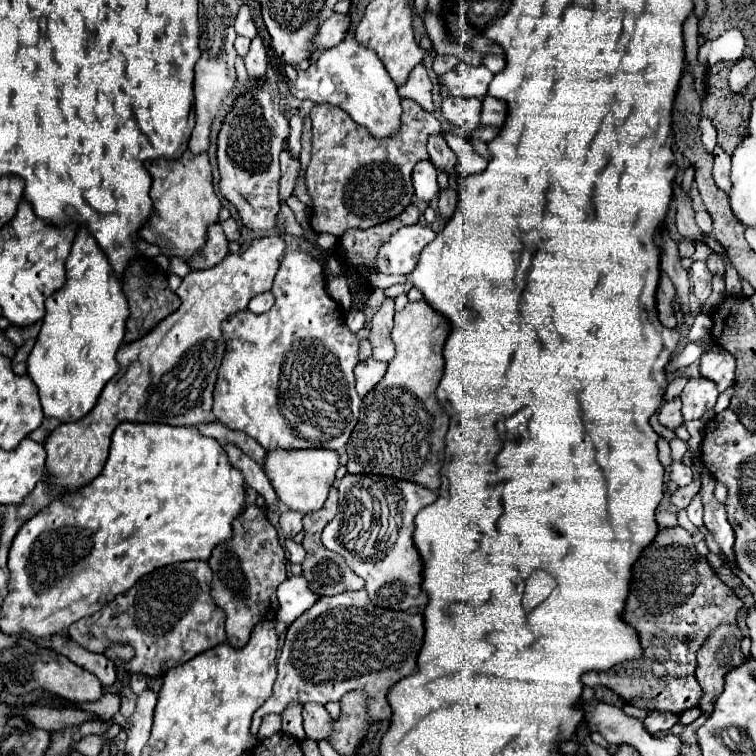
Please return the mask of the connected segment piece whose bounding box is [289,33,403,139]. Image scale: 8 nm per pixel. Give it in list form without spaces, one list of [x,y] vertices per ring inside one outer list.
[[[347,33],[337,47],[317,55],[307,71],[299,71],[297,83],[289,85],[289,89],[297,99],[311,99],[313,103],[331,103],[341,107],[355,123],[367,127],[367,131],[377,139],[399,133],[403,109],[397,85],[387,75],[379,57],[371,49],[359,47],[353,33]]]

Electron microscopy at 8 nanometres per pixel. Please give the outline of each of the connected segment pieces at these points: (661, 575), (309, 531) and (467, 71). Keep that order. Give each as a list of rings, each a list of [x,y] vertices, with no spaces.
[[[681,527],[659,529],[655,541],[643,551],[641,559],[633,567],[633,587],[625,605],[625,621],[637,629],[645,657],[639,663],[621,663],[609,671],[585,673],[581,680],[591,688],[605,685],[621,695],[627,703],[645,711],[671,711],[679,715],[687,709],[693,709],[699,705],[699,699],[703,695],[695,679],[695,653],[719,625],[735,623],[741,609],[743,601],[715,575],[715,571],[709,567],[709,561],[695,551],[693,537],[687,531],[683,531]]]
[[[333,485],[333,489],[329,491],[329,497],[325,501],[325,505],[319,509],[319,511],[313,511],[313,513],[307,513],[303,517],[303,527],[305,527],[305,539],[303,539],[303,547],[307,551],[307,557],[303,561],[303,577],[307,579],[309,583],[309,589],[317,595],[317,597],[323,597],[323,595],[339,595],[339,593],[345,593],[345,591],[359,591],[363,589],[365,581],[355,575],[345,559],[329,549],[323,547],[321,543],[321,531],[325,529],[325,525],[337,515],[337,487]]]
[[[459,63],[457,69],[443,73],[437,79],[453,95],[483,97],[483,95],[487,95],[487,85],[493,79],[493,73],[483,65],[471,67],[467,63]]]

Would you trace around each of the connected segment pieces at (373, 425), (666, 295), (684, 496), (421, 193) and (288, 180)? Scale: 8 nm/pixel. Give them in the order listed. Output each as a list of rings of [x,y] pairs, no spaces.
[[[423,299],[407,303],[403,311],[395,313],[391,339],[397,355],[389,363],[381,383],[363,397],[359,423],[347,441],[349,473],[385,475],[419,483],[431,491],[439,489],[449,415],[437,403],[435,389],[443,375],[441,349],[449,333],[447,329],[449,323],[427,307]]]
[[[663,275],[661,283],[659,283],[659,293],[657,293],[657,311],[659,311],[659,319],[665,327],[677,325],[677,317],[675,317],[675,309],[673,309],[673,297],[675,297],[675,287],[667,279],[667,275]]]
[[[695,477],[693,483],[689,487],[683,487],[683,489],[677,489],[673,495],[671,495],[671,503],[677,507],[677,511],[683,511],[687,509],[687,505],[691,503],[691,499],[697,495],[699,491],[699,485],[701,485],[701,479]]]
[[[421,161],[413,167],[413,187],[415,187],[415,197],[427,203],[439,193],[437,171],[431,161]]]
[[[289,149],[281,153],[281,191],[279,191],[281,201],[285,201],[295,189],[295,183],[299,179],[299,165],[301,165],[299,159],[293,157]]]

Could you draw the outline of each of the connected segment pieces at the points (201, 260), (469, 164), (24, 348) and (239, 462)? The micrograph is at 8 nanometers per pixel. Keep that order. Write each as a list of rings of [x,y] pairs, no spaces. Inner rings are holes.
[[[217,223],[217,225],[209,227],[207,247],[189,261],[189,267],[191,269],[209,269],[209,267],[219,265],[227,255],[229,255],[229,241],[223,235],[221,225]]]
[[[445,133],[445,139],[449,143],[449,147],[453,149],[453,153],[457,155],[457,175],[459,177],[467,177],[473,173],[481,173],[483,167],[487,167],[487,159],[477,155],[471,141],[467,137],[459,137],[453,133]]]
[[[27,341],[25,345],[21,345],[21,347],[17,349],[17,353],[15,353],[15,357],[13,357],[13,371],[15,371],[17,375],[23,375],[23,373],[25,373],[25,361],[27,361],[27,357],[29,357],[29,353],[31,353],[31,347],[33,347],[33,341]]]
[[[227,443],[227,445],[225,445],[225,451],[227,451],[227,455],[229,455],[229,461],[231,461],[237,469],[241,469],[241,473],[243,473],[243,477],[245,477],[245,483],[247,483],[249,487],[257,489],[257,493],[265,497],[269,511],[277,511],[277,503],[279,503],[279,501],[277,501],[277,495],[275,495],[275,491],[273,491],[273,487],[271,487],[271,481],[267,479],[265,471],[263,471],[249,455],[245,455],[243,451],[239,451],[239,447],[235,447],[233,443]]]

